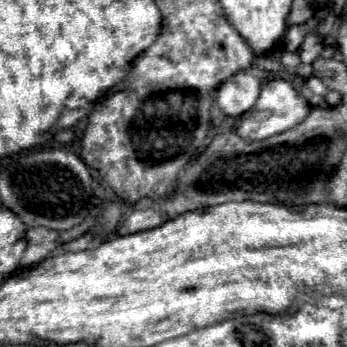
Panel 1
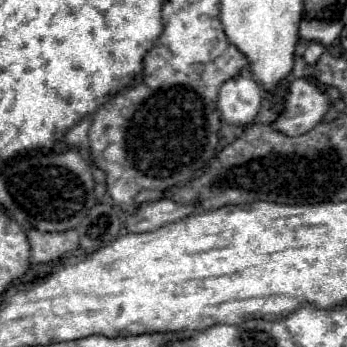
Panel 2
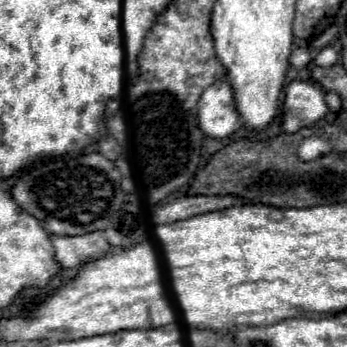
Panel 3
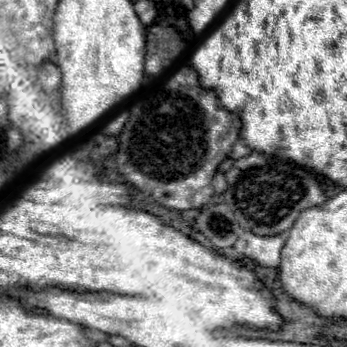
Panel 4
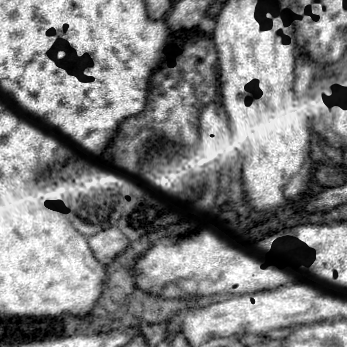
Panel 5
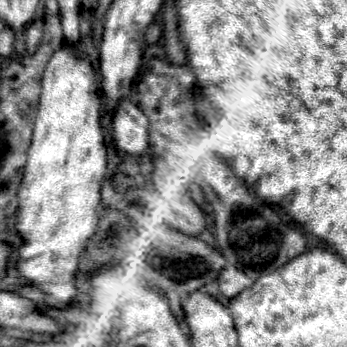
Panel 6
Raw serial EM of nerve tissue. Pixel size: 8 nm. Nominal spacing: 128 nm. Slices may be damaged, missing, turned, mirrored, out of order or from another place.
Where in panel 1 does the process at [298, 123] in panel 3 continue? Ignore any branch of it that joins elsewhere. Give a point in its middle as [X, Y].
[279, 109]

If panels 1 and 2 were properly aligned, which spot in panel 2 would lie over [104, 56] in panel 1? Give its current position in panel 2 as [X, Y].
[105, 56]

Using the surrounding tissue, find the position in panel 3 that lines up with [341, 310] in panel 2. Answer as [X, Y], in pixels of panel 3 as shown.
[333, 312]

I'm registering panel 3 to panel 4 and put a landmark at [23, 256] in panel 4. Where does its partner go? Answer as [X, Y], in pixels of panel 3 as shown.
[288, 289]

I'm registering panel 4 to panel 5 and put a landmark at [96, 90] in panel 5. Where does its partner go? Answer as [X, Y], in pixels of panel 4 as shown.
[231, 61]

